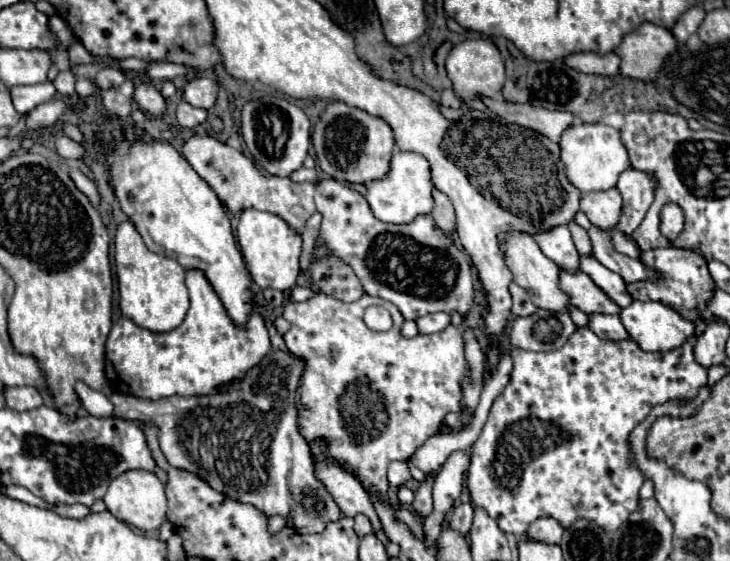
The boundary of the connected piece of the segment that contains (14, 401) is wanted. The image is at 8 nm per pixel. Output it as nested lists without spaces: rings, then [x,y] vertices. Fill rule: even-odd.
[[[4,387],[6,405],[14,411],[30,411],[44,403],[40,391],[36,387]]]

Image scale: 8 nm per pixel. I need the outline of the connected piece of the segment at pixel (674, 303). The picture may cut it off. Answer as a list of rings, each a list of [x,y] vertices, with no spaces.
[[[662,247],[662,249],[650,249],[640,253],[640,261],[658,273],[656,279],[646,279],[646,281],[636,281],[636,283],[626,283],[628,293],[632,299],[638,301],[658,301],[676,313],[680,313],[688,321],[696,321],[702,317],[704,309],[708,307],[708,301],[712,299],[712,289],[714,281],[708,273],[706,259],[700,257],[692,249],[680,249],[680,247]]]

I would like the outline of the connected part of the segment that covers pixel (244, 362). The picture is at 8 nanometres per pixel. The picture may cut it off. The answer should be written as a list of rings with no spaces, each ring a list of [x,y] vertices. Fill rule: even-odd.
[[[200,269],[186,271],[186,287],[190,291],[190,309],[176,329],[152,333],[128,317],[120,317],[112,325],[106,343],[106,379],[114,391],[126,389],[130,395],[154,401],[172,395],[214,393],[222,385],[242,379],[270,351],[262,315],[252,313],[244,325],[236,325]]]

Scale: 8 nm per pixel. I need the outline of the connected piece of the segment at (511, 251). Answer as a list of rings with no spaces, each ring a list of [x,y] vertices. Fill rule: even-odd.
[[[504,231],[500,233],[498,237],[500,241],[500,247],[502,247],[502,253],[504,253],[504,261],[506,265],[510,267],[512,275],[514,275],[514,283],[518,283],[520,287],[524,287],[534,305],[540,307],[540,309],[548,309],[552,313],[556,311],[566,311],[568,309],[568,297],[562,293],[562,289],[558,287],[558,265],[554,261],[550,261],[538,247],[538,243],[532,239],[532,235],[528,233],[520,233],[520,231]]]

